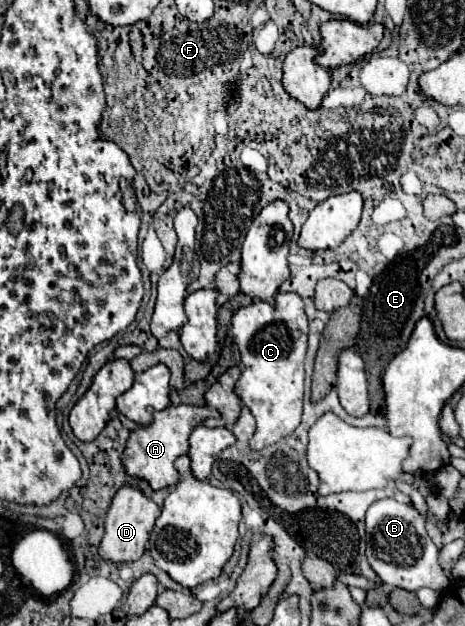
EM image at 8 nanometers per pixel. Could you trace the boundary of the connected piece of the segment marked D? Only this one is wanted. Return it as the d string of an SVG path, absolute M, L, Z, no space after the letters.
M122 487L114 499L112 505L106 513L106 521L104 521L104 537L98 545L98 553L102 559L114 561L114 563L130 563L136 561L144 555L146 551L146 543L148 543L148 535L154 529L154 523L160 515L160 509L154 501L150 501L148 497L144 497L138 489L132 487Z

